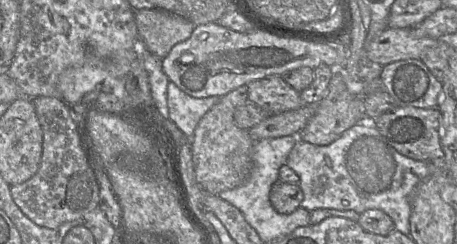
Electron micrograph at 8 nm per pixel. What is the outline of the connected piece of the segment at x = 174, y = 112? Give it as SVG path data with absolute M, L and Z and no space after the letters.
M173 82L167 85L167 106L170 119L188 137L192 137L200 119L221 99L221 96L194 98Z

